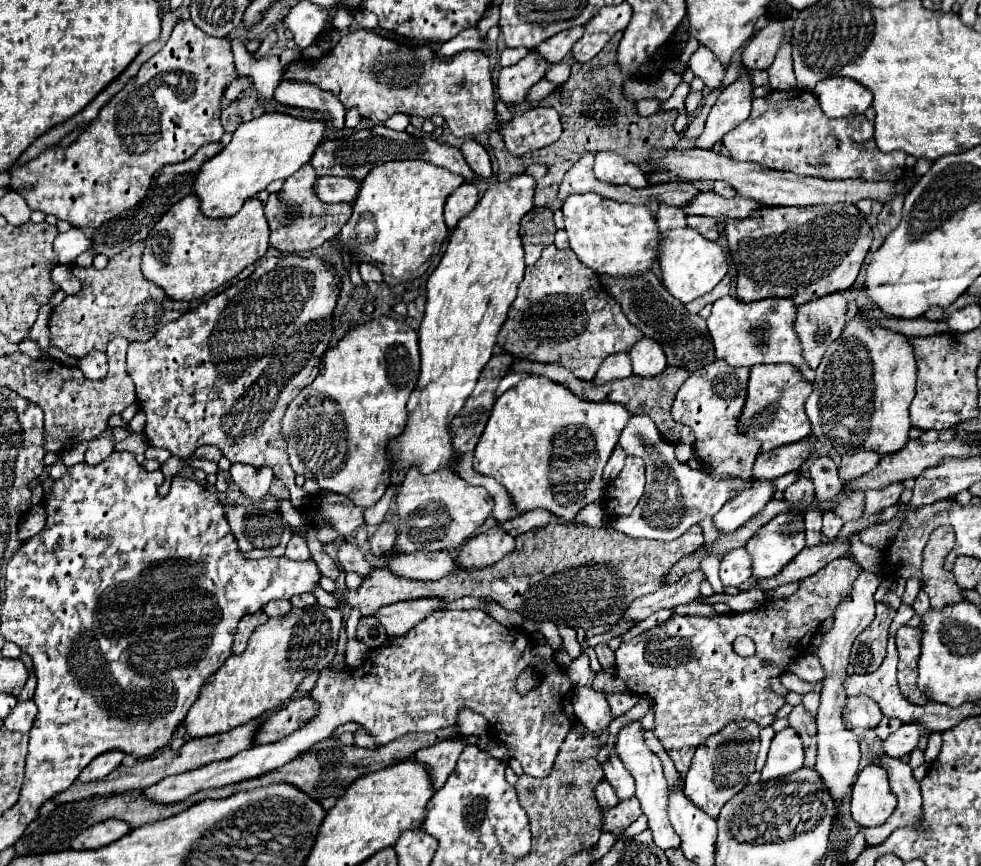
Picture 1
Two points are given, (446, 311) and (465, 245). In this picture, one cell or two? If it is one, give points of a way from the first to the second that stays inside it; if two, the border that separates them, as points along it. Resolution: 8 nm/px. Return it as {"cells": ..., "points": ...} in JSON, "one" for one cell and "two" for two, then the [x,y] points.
{"cells":"one","points":[[450,310],[459,276]]}

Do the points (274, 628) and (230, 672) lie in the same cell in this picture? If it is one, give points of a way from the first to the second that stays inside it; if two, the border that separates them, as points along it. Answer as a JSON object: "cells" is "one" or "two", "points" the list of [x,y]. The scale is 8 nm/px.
{"cells":"one","points":[[249,661],[230,668]]}

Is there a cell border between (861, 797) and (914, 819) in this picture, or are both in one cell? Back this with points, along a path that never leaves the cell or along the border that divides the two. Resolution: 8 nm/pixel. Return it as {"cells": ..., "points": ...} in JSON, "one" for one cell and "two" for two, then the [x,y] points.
{"cells":"two","points":[[860,826],[871,828],[884,825],[897,808],[897,796],[893,793],[893,790],[890,788],[887,770],[882,765],[876,764],[874,762]]}

